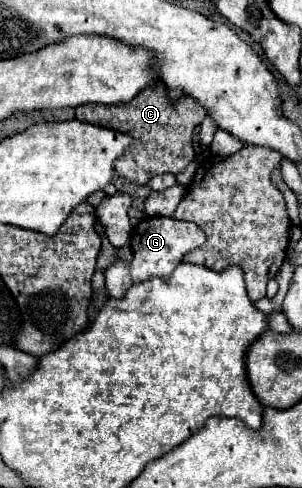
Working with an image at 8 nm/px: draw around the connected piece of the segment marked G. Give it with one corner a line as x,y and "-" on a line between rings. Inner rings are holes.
151,216
137,224
137,228
131,234
131,248
133,248
133,260
131,260
131,278
133,282
143,282
153,276
167,278
171,272
181,264
183,254
189,250
195,250
205,244
205,232
193,224
193,222
181,222
167,216

